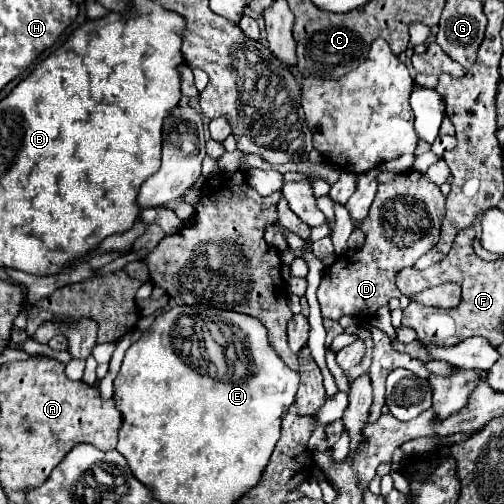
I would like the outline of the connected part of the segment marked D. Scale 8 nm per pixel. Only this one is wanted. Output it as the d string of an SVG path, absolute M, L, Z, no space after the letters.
M407 171L389 183L381 183L369 215L361 225L367 235L365 245L357 251L345 251L323 271L323 279L317 289L321 315L331 321L339 321L343 315L371 319L379 307L389 303L389 299L401 297L395 287L395 275L401 269L411 267L425 251L429 251L429 247L437 243L443 217L445 197L427 173Z

